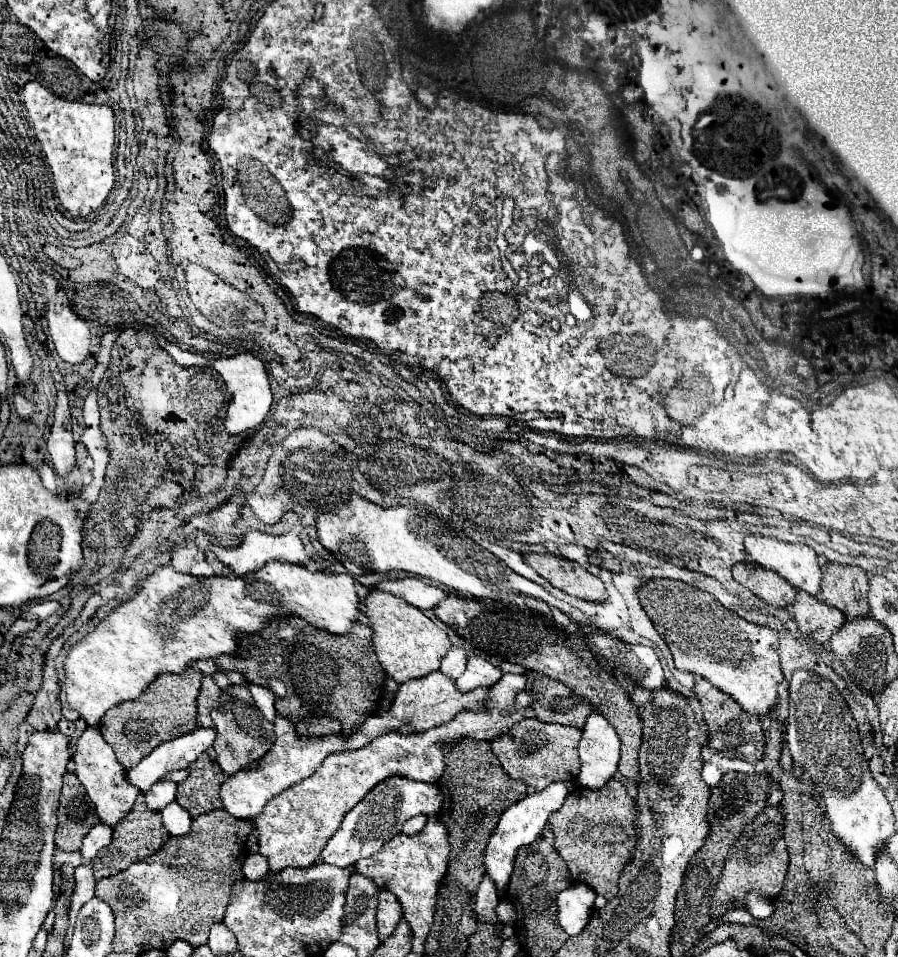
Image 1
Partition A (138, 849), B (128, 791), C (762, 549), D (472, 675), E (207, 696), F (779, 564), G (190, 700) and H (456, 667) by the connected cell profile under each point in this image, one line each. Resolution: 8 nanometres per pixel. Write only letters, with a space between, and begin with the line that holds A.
A
B
C F
D
E
G
H

